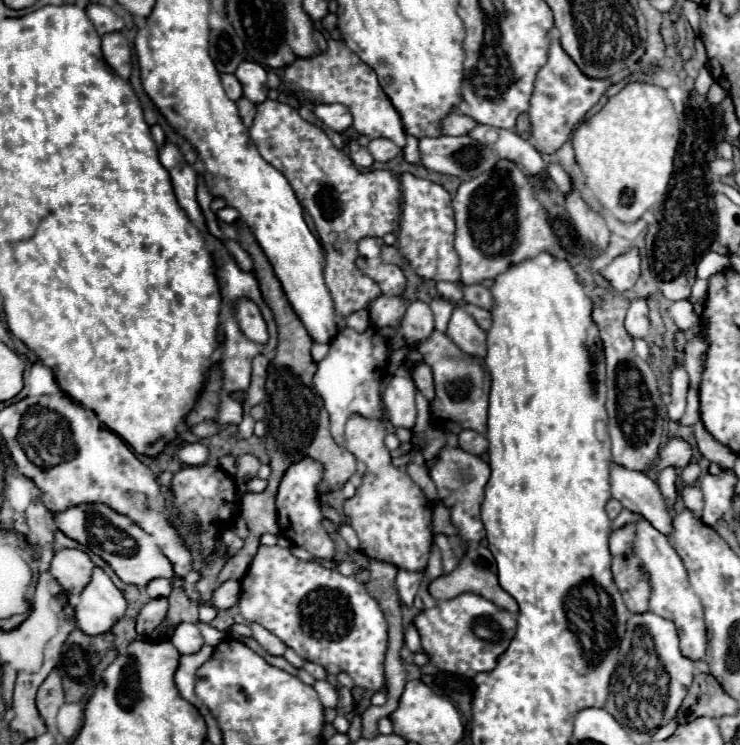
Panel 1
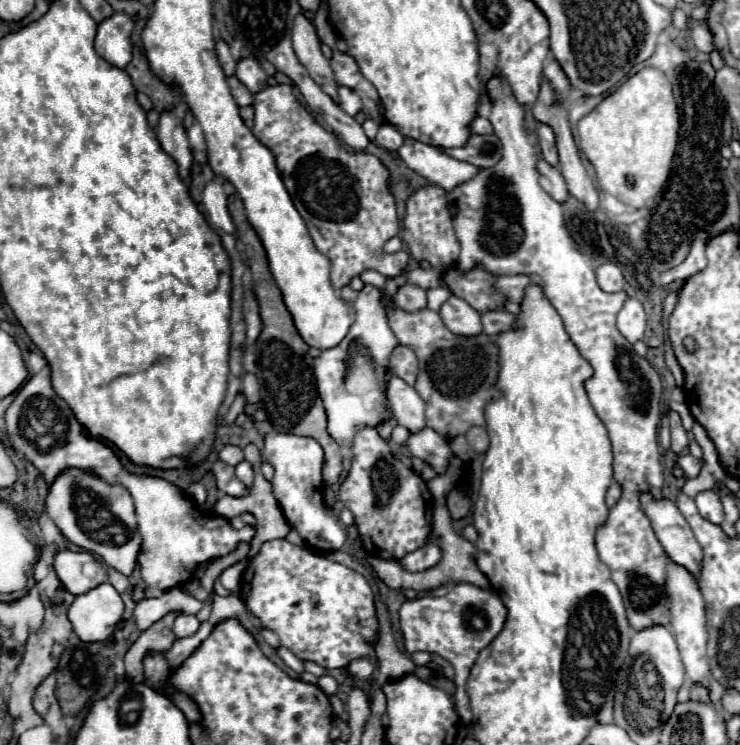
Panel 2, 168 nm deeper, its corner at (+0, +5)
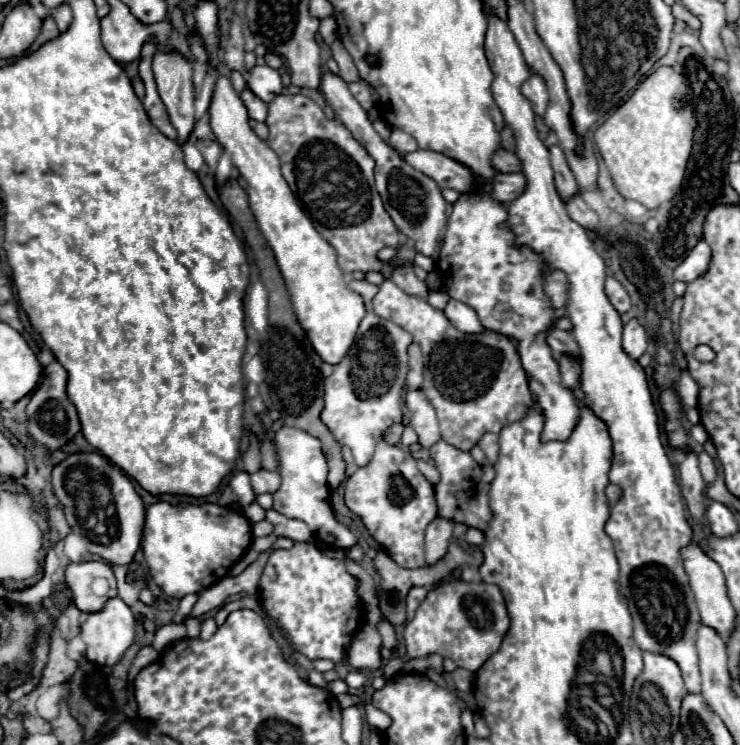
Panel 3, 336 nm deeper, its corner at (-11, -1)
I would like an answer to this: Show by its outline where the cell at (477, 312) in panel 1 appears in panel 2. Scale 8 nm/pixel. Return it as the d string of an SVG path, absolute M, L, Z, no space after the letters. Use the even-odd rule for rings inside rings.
M487 311L481 315L481 323L483 323L483 331L487 335L497 335L511 327L513 315L505 313L505 311Z

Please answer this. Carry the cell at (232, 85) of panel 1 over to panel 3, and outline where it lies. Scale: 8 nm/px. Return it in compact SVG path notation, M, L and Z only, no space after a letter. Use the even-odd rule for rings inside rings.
M248 89L242 91L240 99L242 99L242 103L244 103L250 119L254 119L254 121L264 121L266 119L266 115L268 115L266 103L260 101L260 99L256 99L256 95L252 95L252 91L248 91Z

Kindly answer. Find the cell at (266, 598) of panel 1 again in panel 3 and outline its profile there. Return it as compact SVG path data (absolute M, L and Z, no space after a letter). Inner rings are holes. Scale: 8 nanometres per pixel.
M294 541L288 551L274 551L260 579L260 597L266 613L282 625L296 651L308 659L342 661L352 635L364 623L356 579L340 559L324 555L314 543Z

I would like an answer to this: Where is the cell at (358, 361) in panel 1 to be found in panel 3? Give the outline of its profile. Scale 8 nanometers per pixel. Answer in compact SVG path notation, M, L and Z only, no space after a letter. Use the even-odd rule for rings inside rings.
M352 279L350 289L362 295L366 317L360 323L350 353L342 363L334 365L334 373L324 383L324 409L320 419L326 423L338 443L352 449L354 463L362 467L372 459L374 445L382 439L384 431L392 423L402 423L402 391L408 371L406 349L412 343L412 335L408 335L396 323L380 319L372 311L372 297L376 295L378 285L364 279Z

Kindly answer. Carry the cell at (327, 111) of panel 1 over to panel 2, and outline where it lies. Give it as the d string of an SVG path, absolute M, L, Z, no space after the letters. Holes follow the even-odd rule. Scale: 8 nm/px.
M339 87L339 107L347 113L347 115L357 115L357 111L361 109L361 99L347 87Z

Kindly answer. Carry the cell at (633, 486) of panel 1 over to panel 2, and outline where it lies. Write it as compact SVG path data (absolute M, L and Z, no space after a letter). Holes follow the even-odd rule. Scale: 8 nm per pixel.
M649 491L639 493L641 507L651 521L651 527L663 545L667 557L675 563L697 573L697 561L701 561L701 545L693 541L693 531L689 529L681 511L669 499L657 499Z

